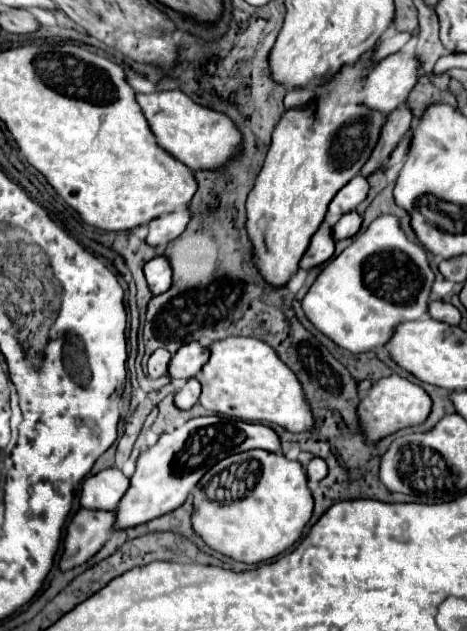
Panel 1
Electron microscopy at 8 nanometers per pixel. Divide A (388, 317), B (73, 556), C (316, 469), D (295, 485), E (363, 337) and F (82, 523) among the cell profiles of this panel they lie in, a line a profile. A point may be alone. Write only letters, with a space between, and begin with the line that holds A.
A E
B F
C
D

